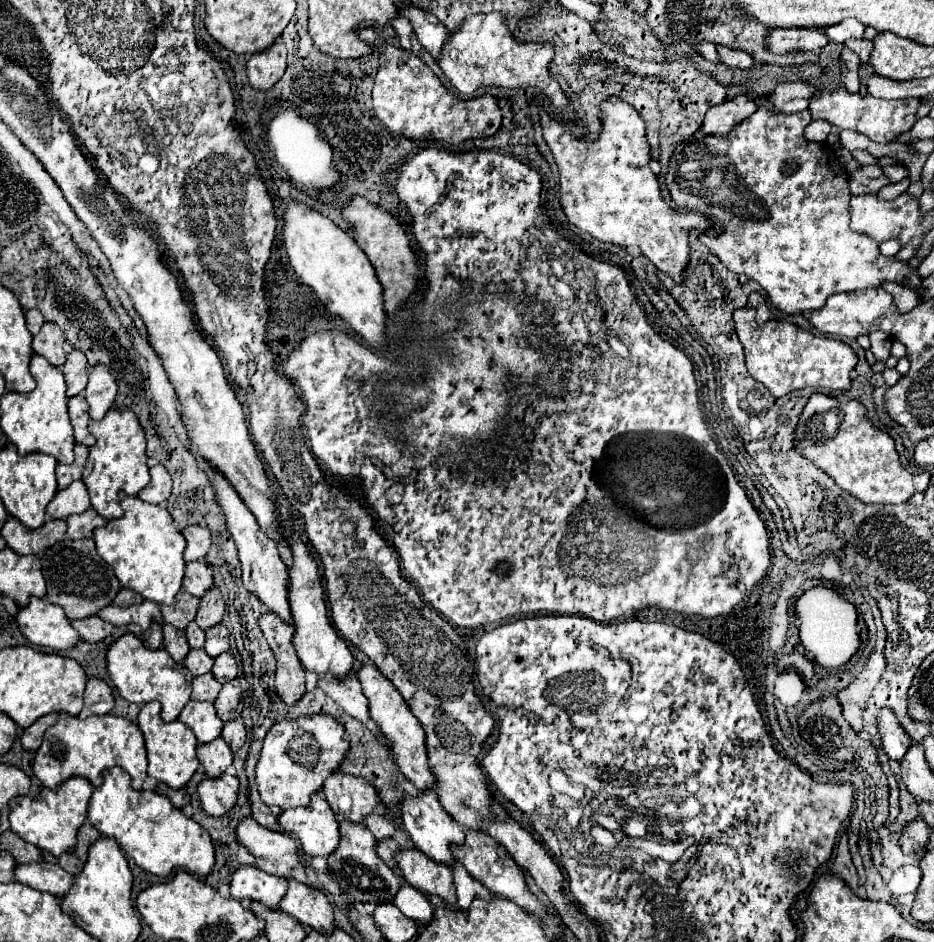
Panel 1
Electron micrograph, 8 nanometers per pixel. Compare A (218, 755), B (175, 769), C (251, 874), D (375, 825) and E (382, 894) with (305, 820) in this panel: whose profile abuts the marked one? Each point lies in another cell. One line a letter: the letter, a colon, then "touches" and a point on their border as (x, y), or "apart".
A: apart
B: apart
C: apart
D: apart
E: touches (339, 840)

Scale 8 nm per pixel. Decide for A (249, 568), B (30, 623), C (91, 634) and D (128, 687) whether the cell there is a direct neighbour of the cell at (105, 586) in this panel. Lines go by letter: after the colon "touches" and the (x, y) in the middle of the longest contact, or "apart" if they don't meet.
A: apart
B: touches (60, 606)
C: touches (84, 617)
D: apart

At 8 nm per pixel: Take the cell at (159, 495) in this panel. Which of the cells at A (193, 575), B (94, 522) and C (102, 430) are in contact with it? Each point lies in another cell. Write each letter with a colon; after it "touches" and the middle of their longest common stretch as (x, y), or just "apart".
A: apart
B: apart
C: touches (147, 484)

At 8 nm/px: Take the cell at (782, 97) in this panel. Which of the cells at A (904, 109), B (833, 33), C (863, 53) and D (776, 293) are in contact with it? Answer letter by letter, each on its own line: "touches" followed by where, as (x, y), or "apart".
A: touches (812, 95)
B: apart
C: apart
D: touches (781, 111)

